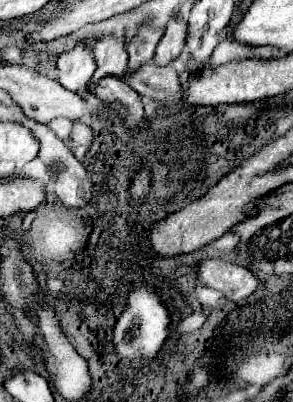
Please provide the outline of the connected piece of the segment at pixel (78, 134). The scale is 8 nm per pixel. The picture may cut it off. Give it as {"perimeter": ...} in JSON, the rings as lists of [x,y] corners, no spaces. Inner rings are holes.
{"perimeter":[[[81,120],[73,122],[71,142],[73,142],[73,146],[91,146],[91,142],[93,142],[93,130],[85,122],[81,122]]]}

